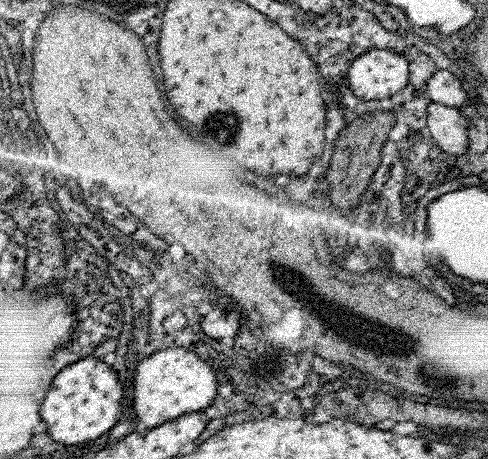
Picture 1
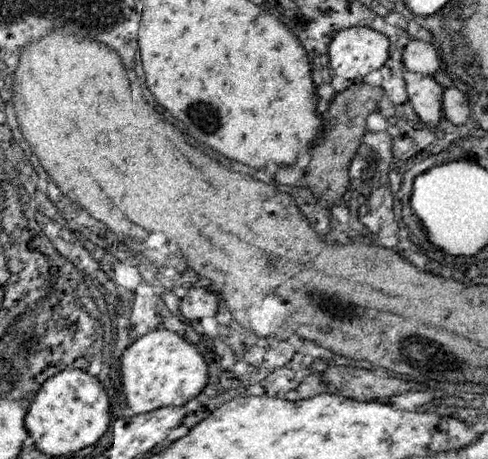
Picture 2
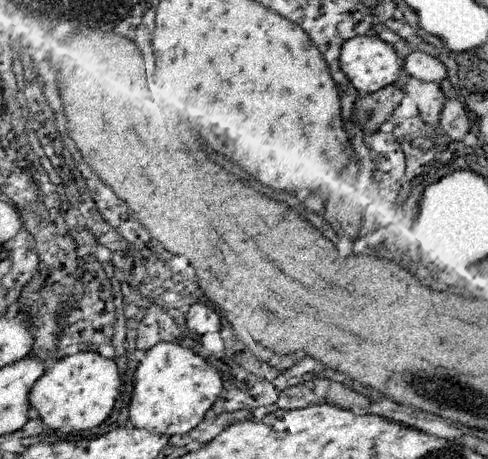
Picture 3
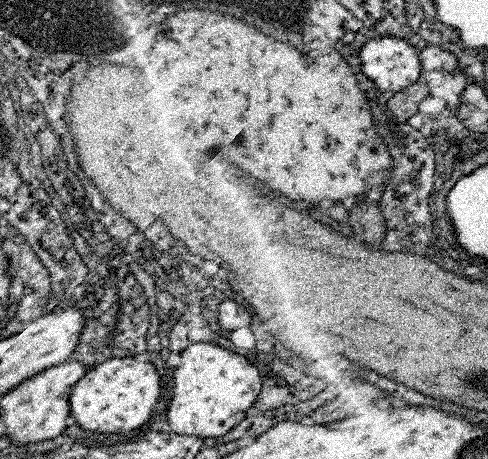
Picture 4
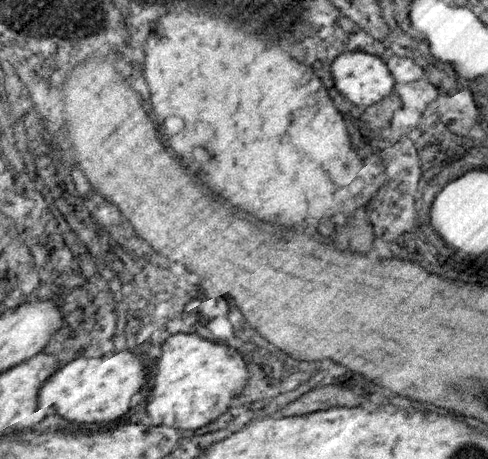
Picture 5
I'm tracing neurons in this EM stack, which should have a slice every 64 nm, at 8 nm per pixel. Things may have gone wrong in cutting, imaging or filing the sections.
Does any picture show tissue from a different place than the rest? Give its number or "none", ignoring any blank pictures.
none

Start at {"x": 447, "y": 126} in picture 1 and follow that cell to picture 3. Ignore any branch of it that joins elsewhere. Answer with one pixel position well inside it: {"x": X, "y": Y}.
{"x": 428, "y": 97}

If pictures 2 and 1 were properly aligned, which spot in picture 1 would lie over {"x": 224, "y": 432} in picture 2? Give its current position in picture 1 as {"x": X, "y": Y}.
{"x": 237, "y": 450}

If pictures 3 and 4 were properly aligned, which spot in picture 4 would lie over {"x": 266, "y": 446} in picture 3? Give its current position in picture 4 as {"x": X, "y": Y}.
{"x": 303, "y": 441}

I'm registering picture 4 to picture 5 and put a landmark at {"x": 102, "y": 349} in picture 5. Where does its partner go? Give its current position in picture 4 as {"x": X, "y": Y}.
{"x": 137, "y": 348}

